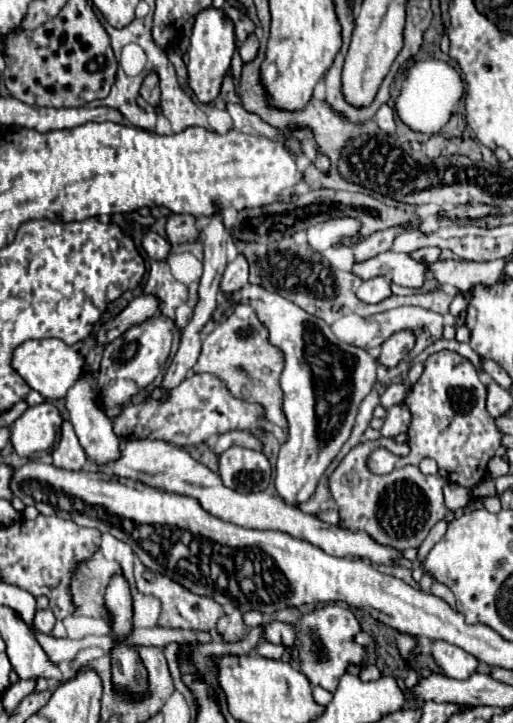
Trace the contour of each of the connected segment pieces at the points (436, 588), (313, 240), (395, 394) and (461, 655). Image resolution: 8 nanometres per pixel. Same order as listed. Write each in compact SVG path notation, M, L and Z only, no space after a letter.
M432 582L432 588L430 588L430 594L434 594L436 598L442 598L444 602L448 602L452 608L454 608L454 594L448 590L448 586L440 584L440 582Z
M334 218L332 222L322 222L308 228L308 244L316 252L324 252L340 242L344 236L358 236L360 222L354 218Z
M402 382L388 386L388 388L384 390L384 394L380 394L380 406L382 406L384 410L390 410L394 404L402 404L408 390L410 390L410 386L404 386Z
M434 640L432 642L430 656L434 658L438 668L446 676L456 678L456 680L468 678L468 674L474 674L476 666L478 666L478 660L472 658L472 654L468 654L466 650L460 650L458 646L452 646L444 640Z

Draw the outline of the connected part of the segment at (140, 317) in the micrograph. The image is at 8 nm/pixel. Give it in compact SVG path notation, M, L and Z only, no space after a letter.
M142 294L142 296L134 298L112 322L108 322L108 324L104 324L100 328L98 342L100 344L108 344L114 338L118 338L120 334L124 334L128 328L158 316L160 314L158 306L160 306L160 300L154 294Z

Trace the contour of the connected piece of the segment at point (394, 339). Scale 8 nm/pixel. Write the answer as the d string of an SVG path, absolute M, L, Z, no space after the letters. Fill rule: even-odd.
M400 330L396 334L392 334L384 344L382 344L382 350L380 350L380 364L388 366L388 368L394 368L400 360L406 360L410 350L414 348L416 344L416 336L412 330Z

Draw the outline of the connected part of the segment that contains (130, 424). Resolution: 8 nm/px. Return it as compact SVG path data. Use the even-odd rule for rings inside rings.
M194 374L176 390L170 390L168 400L160 400L152 394L142 404L124 406L122 414L114 422L114 432L120 440L150 438L164 440L174 446L196 446L230 430L254 432L260 428L262 420L262 406L234 398L218 378L212 378L212 374Z

